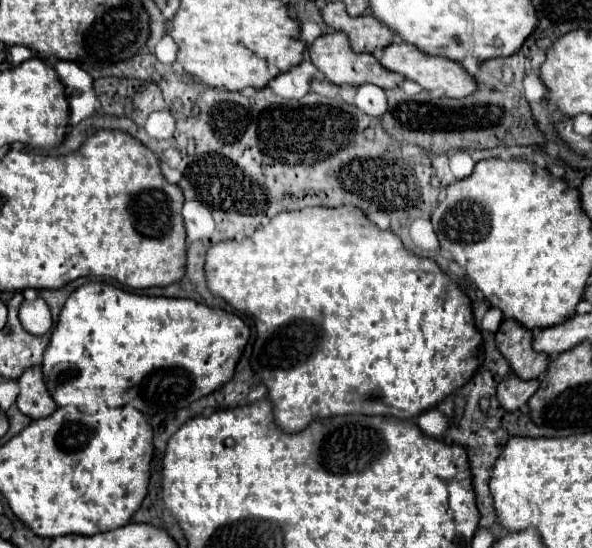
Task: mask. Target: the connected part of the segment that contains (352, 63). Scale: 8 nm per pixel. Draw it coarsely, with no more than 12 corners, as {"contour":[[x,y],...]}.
{"contour":[[339,31],[317,37],[311,63],[335,85],[397,87],[405,79]]}

